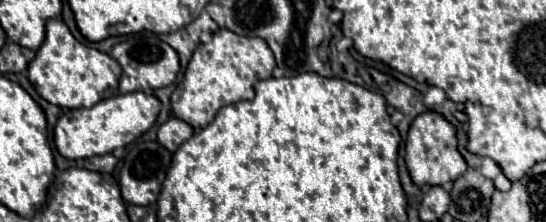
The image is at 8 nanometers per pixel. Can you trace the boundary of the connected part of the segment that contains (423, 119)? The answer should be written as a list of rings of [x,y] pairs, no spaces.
[[[423,112],[413,120],[405,150],[407,150],[405,162],[417,186],[423,186],[423,184],[443,186],[453,182],[455,178],[459,178],[459,174],[467,170],[467,162],[457,150],[457,128],[439,112]]]

